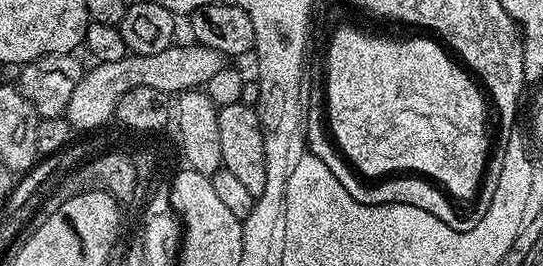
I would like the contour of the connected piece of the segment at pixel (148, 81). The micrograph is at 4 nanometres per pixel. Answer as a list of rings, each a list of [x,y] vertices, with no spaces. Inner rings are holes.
[[[187,42],[187,47],[175,45],[164,49],[164,53],[151,55],[131,55],[120,57],[120,61],[107,63],[95,62],[94,68],[83,74],[82,80],[72,89],[64,118],[70,122],[75,132],[94,133],[105,128],[114,119],[116,105],[120,97],[131,89],[160,89],[164,94],[174,97],[183,91],[205,88],[215,73],[220,73],[224,66],[224,56],[216,49],[208,49],[200,43]]]

